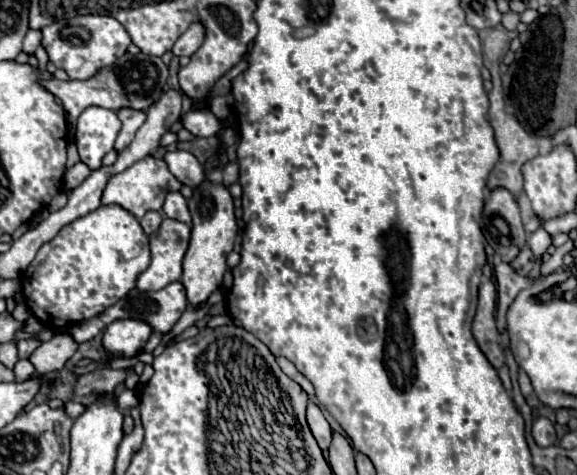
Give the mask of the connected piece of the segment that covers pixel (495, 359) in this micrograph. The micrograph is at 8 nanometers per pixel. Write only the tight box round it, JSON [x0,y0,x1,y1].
[473,281,503,369]

